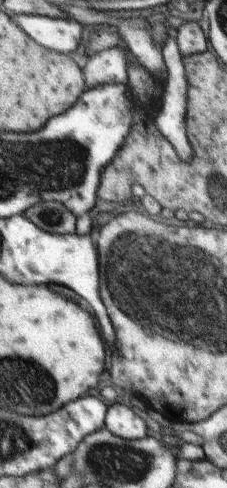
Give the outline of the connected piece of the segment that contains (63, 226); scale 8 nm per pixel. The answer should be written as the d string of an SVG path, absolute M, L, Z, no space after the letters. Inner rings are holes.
M46 201L44 204L33 204L24 215L32 220L37 227L49 233L74 234L77 233L78 217L63 204Z

